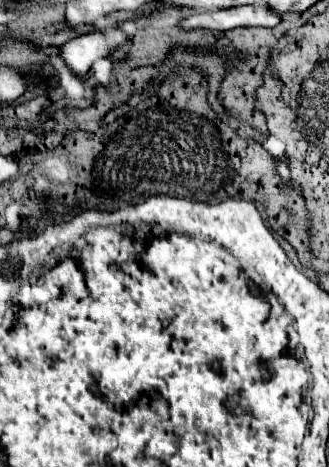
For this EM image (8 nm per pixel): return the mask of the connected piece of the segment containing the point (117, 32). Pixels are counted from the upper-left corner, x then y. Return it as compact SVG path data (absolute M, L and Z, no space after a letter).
M108 26L104 32L94 32L80 36L76 40L70 40L62 46L62 58L68 62L68 68L78 74L86 76L90 66L98 58L110 56L122 42L126 42L128 32L120 26Z

